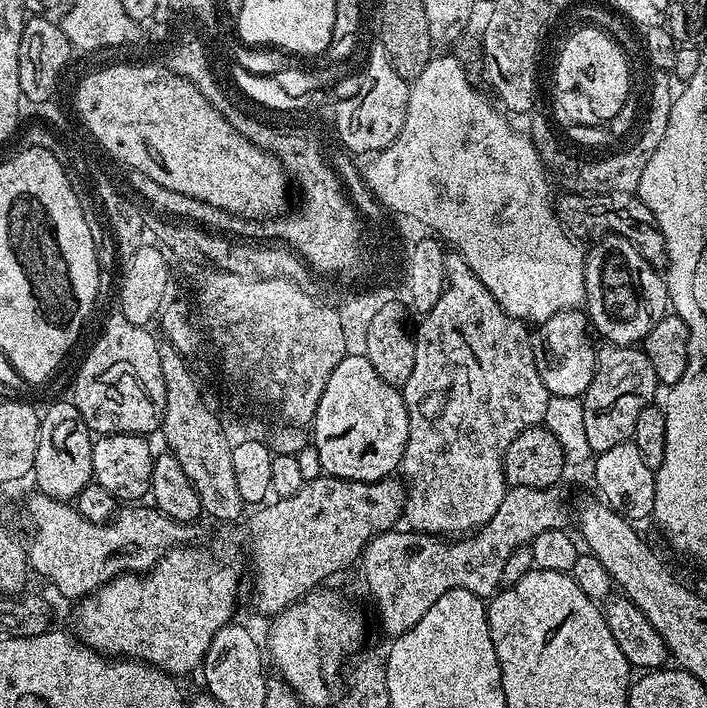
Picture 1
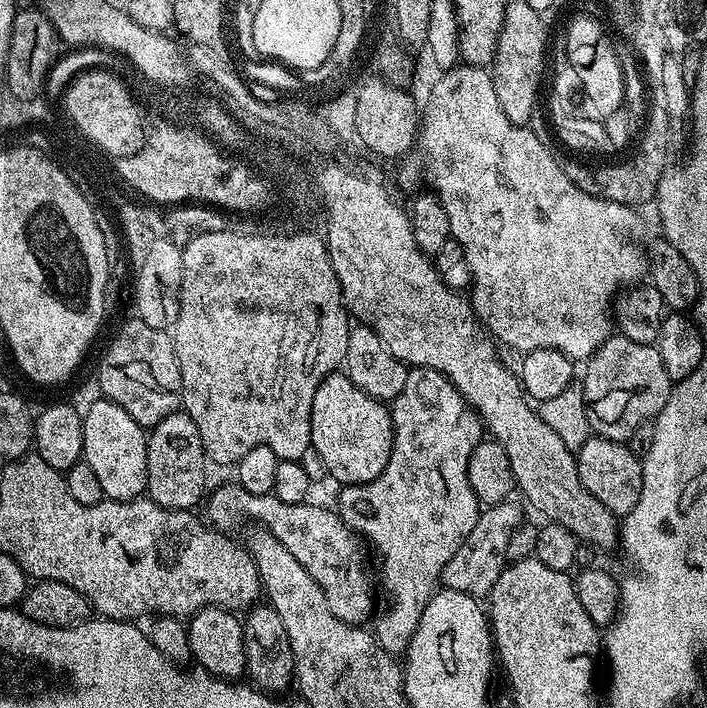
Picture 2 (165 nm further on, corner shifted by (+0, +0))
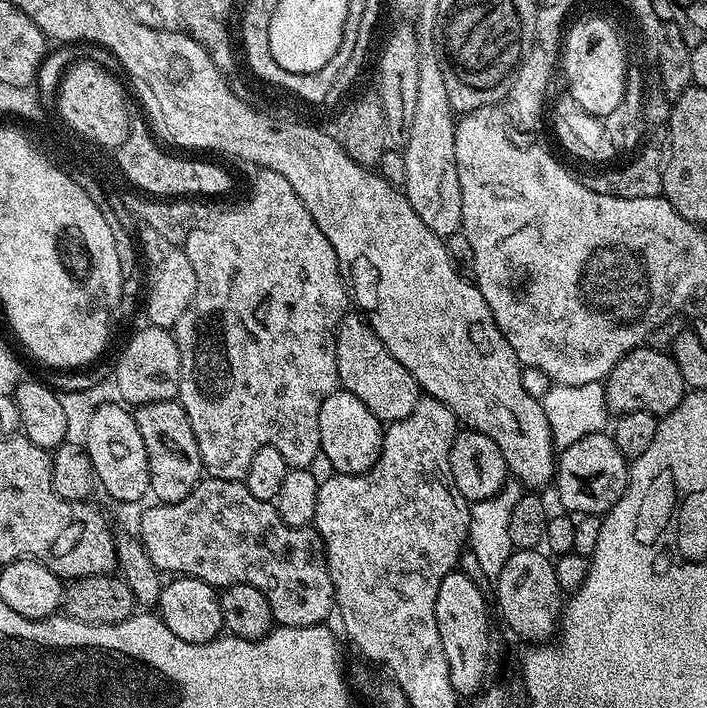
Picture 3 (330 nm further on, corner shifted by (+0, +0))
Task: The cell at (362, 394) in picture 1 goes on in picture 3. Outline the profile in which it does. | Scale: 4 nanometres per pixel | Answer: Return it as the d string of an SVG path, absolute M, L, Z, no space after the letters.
M343 390L331 392L322 402L322 410L318 414L318 434L320 435L320 451L325 452L333 463L335 471L345 476L357 476L360 472L368 472L378 462L380 451L384 448L385 425L354 398L354 394Z

